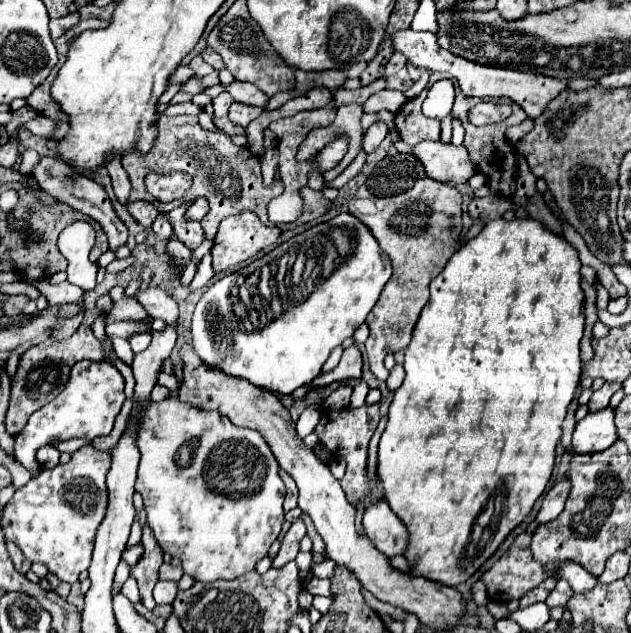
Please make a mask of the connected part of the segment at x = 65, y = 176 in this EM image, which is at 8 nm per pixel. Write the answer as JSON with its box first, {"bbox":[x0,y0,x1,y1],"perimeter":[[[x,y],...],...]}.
{"bbox":[31,158,127,250],"perimeter":[[[41,158],[41,162],[31,170],[31,176],[37,178],[39,186],[47,194],[51,194],[55,200],[71,204],[75,210],[79,210],[79,212],[91,216],[93,220],[97,220],[103,226],[103,230],[105,230],[105,234],[109,238],[109,250],[117,250],[127,242],[127,226],[117,218],[105,188],[101,184],[97,184],[93,178],[75,172],[71,166],[67,166],[65,162],[55,160],[55,158]]]}

